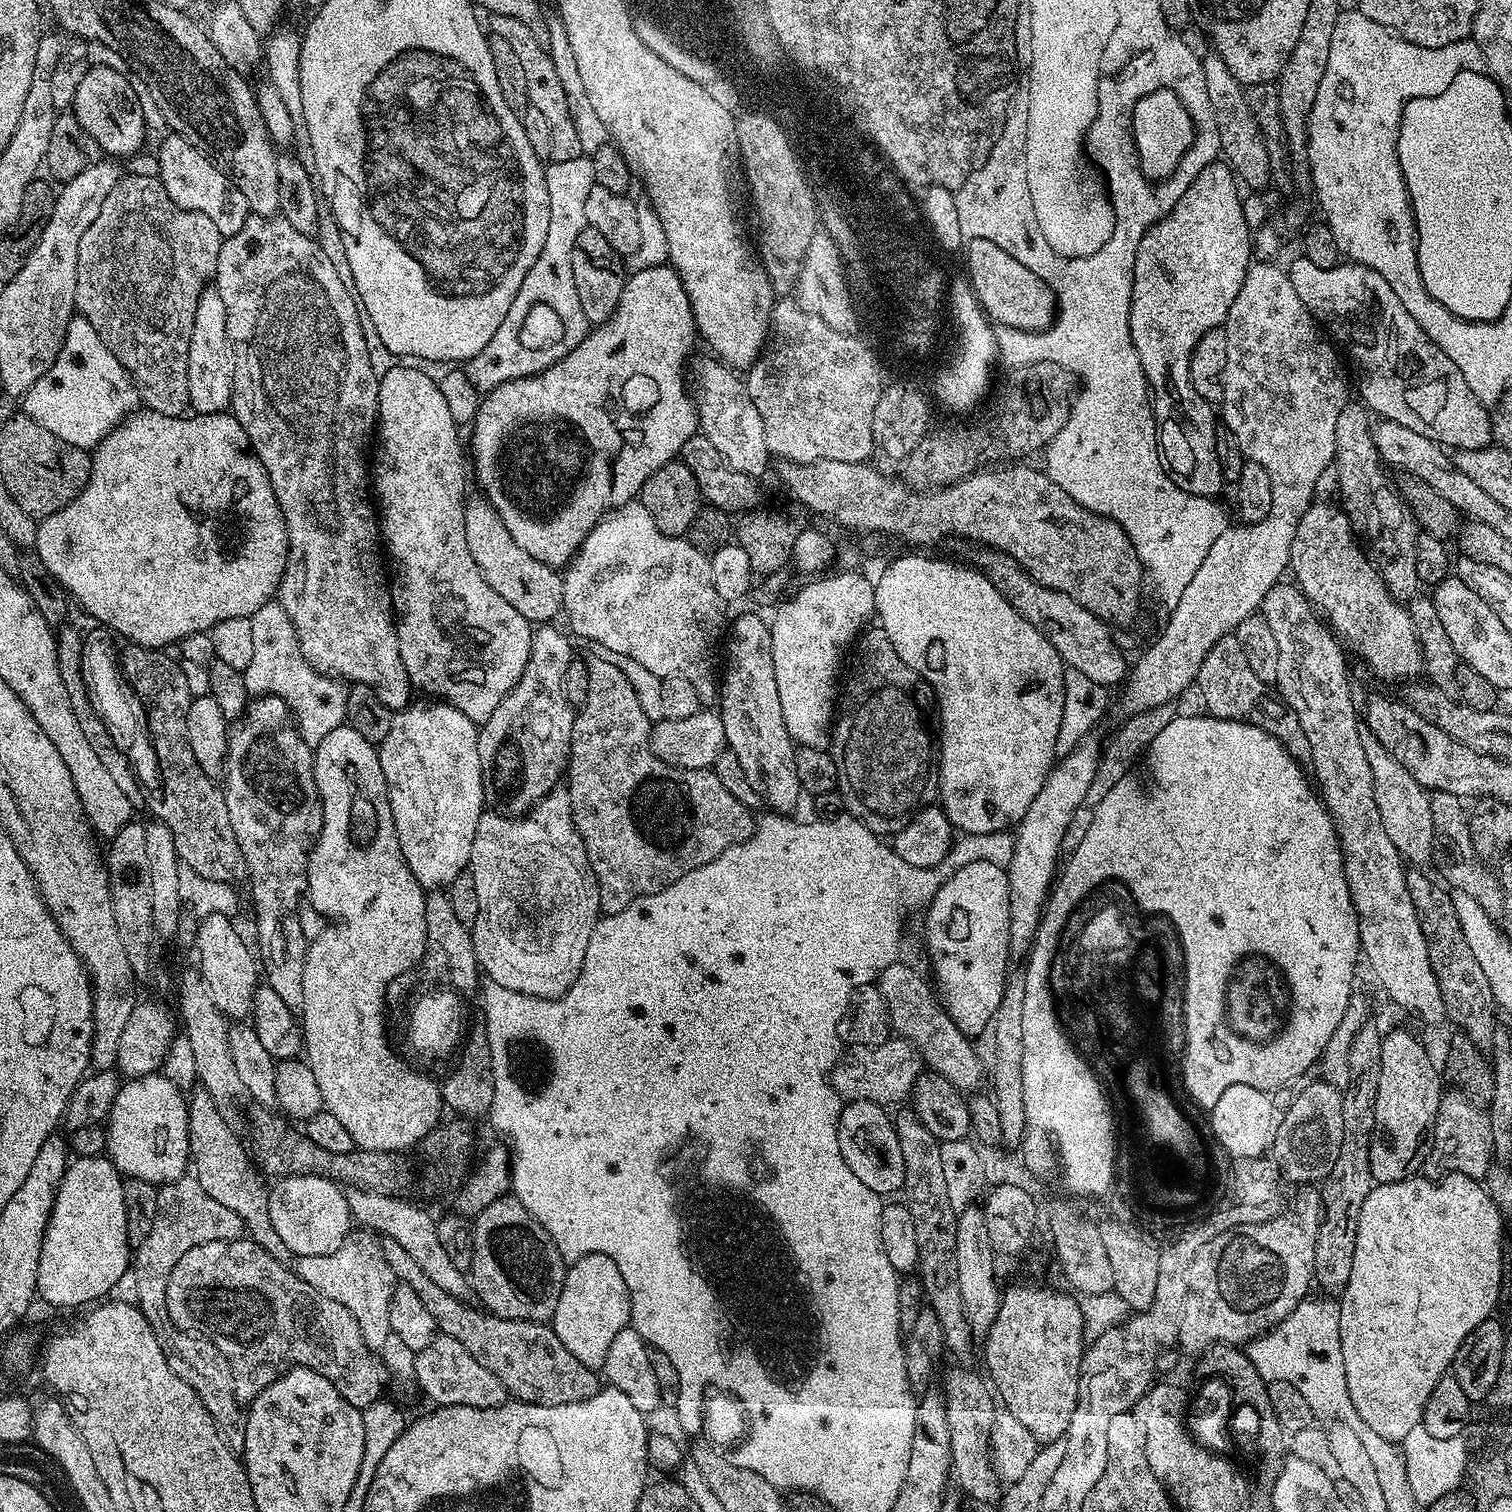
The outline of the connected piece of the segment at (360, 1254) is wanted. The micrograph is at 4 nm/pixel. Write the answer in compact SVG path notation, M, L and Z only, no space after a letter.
M353 1230L334 1250L334 1254L321 1256L302 1256L295 1261L294 1271L316 1291L329 1296L346 1307L357 1320L358 1330L364 1339L365 1346L371 1350L379 1350L389 1336L390 1298L398 1283L396 1276L390 1270L390 1262L380 1249L380 1240L367 1230Z

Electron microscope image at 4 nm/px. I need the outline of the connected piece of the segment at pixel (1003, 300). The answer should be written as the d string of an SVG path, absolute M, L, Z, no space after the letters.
M989 239L968 240L965 250L965 271L982 308L995 325L1027 332L1044 331L1052 326L1058 305L1055 292L1044 280Z

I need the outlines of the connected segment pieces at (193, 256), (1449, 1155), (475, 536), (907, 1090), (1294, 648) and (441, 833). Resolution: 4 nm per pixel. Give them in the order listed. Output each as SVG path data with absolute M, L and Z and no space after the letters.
M125 175L119 180L78 242L76 312L98 330L98 338L106 342L110 354L132 375L139 399L158 414L183 416L189 411L186 362L190 330L194 330L198 300L215 277L221 243L218 226L206 214L182 210L155 175Z
M1445 1091L1440 1097L1438 1114L1432 1127L1430 1151L1426 1156L1427 1171L1440 1174L1457 1172L1463 1176L1484 1178L1493 1164L1492 1127L1487 1111L1474 1107L1462 1092Z
M482 494L469 495L464 502L464 521L466 522L466 546L470 549L470 558L478 562L478 570L482 570L482 578L490 582L490 586L522 618L533 625L544 626L557 615L561 615L564 607L564 577L557 569L548 564L538 562L514 542L510 530L502 526L502 518L494 510L492 503Z
M889 1038L886 1042L882 1042L873 1048L856 1046L851 1050L845 1051L841 1055L840 1061L832 1067L830 1079L832 1081L832 1089L845 1101L865 1100L866 1102L874 1102L881 1106L889 1106L888 1104L896 1106L911 1097L912 1088L915 1086L916 1079L920 1076L921 1071L922 1061L920 1053L916 1051L916 1047L908 1043L907 1040Z
M1281 582L1273 586L1262 605L1266 626L1270 626L1274 642L1278 645L1278 674L1274 684L1280 687L1279 695L1284 703L1294 714L1298 714L1298 722L1302 722L1302 730L1306 730L1306 742L1310 742L1310 765L1316 771L1314 780L1328 813L1332 815L1340 839L1340 851L1344 854L1346 882L1358 914L1360 947L1366 960L1368 956L1368 964L1380 979L1385 994L1398 1007L1413 1012L1418 1019L1436 1024L1446 1016L1442 990L1432 969L1428 943L1422 934L1422 926L1418 926L1418 914L1406 886L1405 861L1394 842L1390 842L1390 834L1386 834L1386 826L1382 826L1382 814L1378 814L1378 802L1374 802L1374 778L1370 778L1370 762L1366 762L1366 750L1362 750L1361 725L1356 725L1356 704L1352 701L1352 688L1348 685L1345 649L1322 623L1303 592L1288 584Z
M413 702L407 708L399 709L390 722L390 734L386 734L378 751L402 858L406 858L406 866L410 866L410 874L414 874L426 890L444 890L468 868L474 830L478 830L478 818L486 810L486 801L478 758L480 734L477 724L454 706L443 702L428 703L432 704Z

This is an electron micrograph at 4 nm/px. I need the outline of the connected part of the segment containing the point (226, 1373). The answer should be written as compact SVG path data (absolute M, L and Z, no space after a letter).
M185 1174L174 1182L159 1185L154 1226L150 1226L150 1234L146 1234L141 1244L135 1245L134 1259L130 1264L131 1279L136 1279L134 1303L146 1318L154 1338L158 1338L164 1361L174 1374L178 1374L178 1378L191 1386L194 1394L198 1394L202 1406L206 1406L210 1418L214 1418L218 1434L228 1449L237 1454L243 1453L246 1442L246 1412L234 1390L230 1362L226 1362L222 1350L214 1347L209 1340L184 1332L168 1317L166 1286L170 1282L170 1274L174 1274L174 1266L178 1266L178 1258L182 1258L186 1250L194 1250L194 1246L202 1246L206 1242L238 1240L244 1231L244 1223L238 1214L210 1198L196 1179Z

